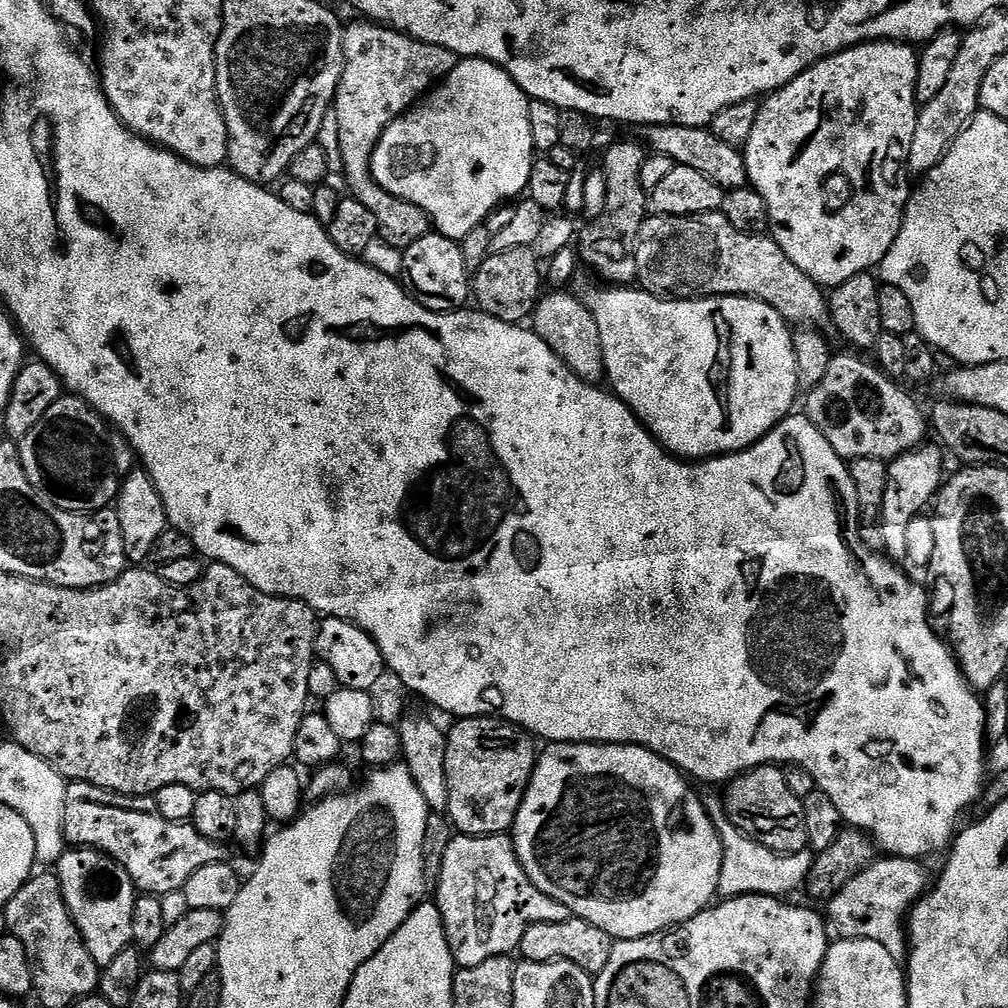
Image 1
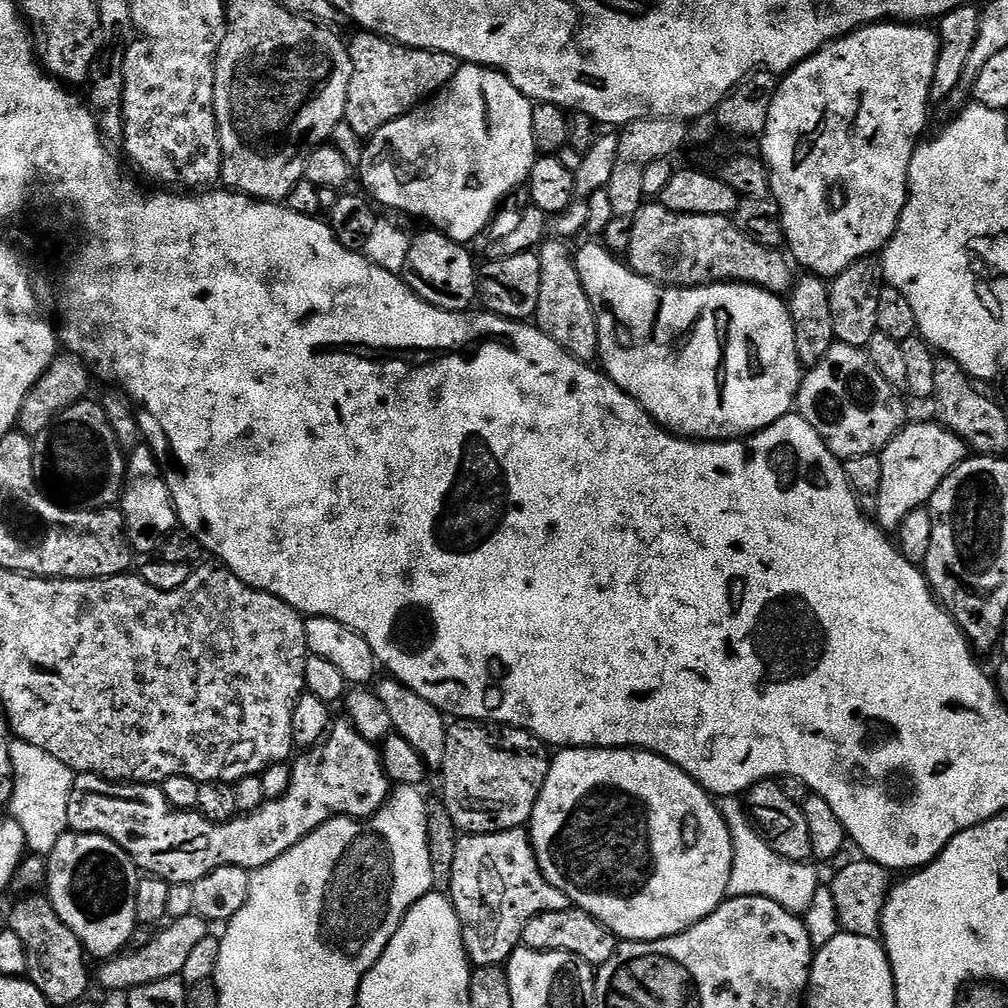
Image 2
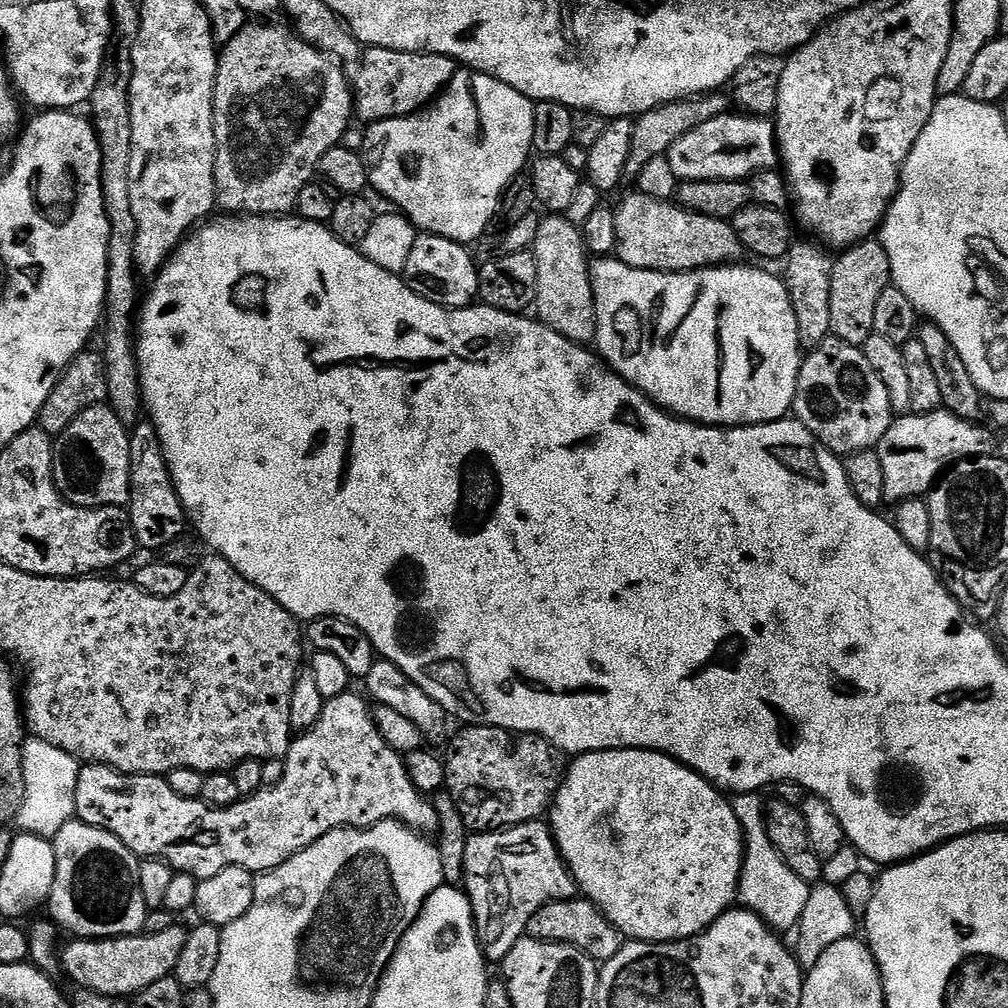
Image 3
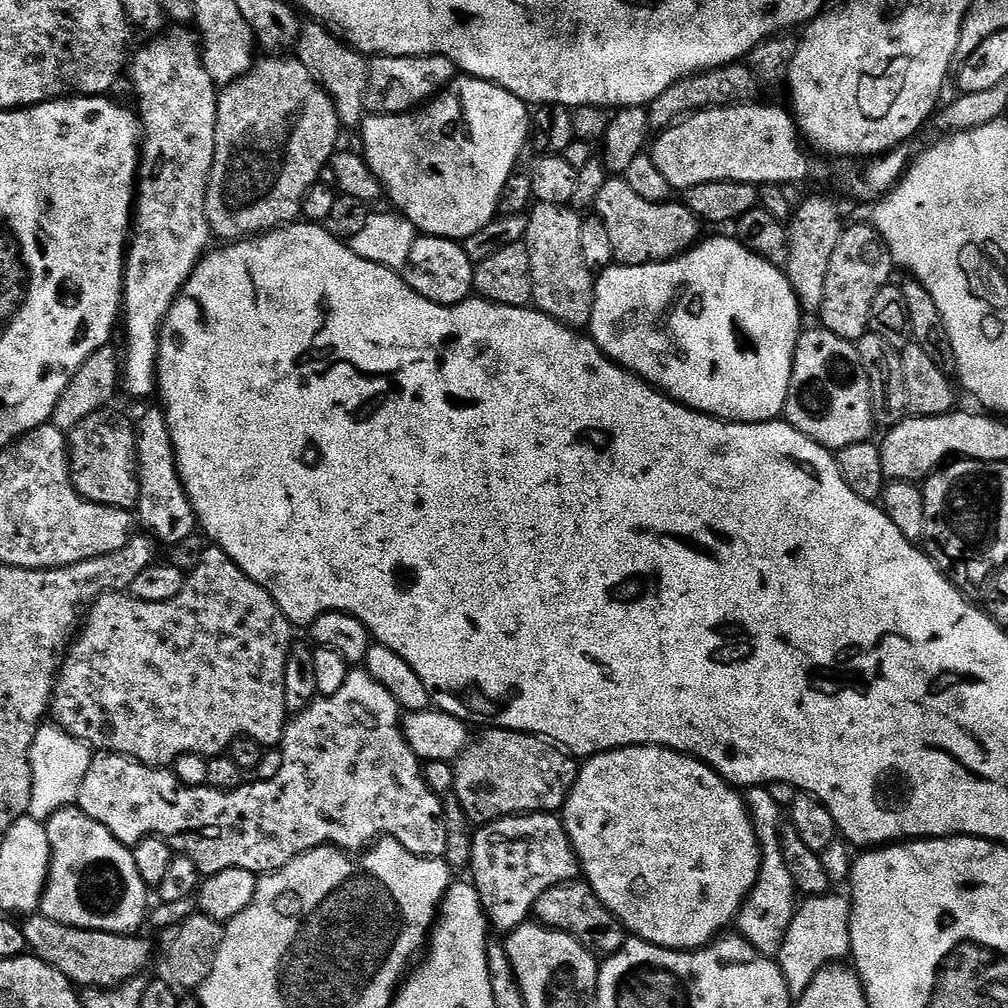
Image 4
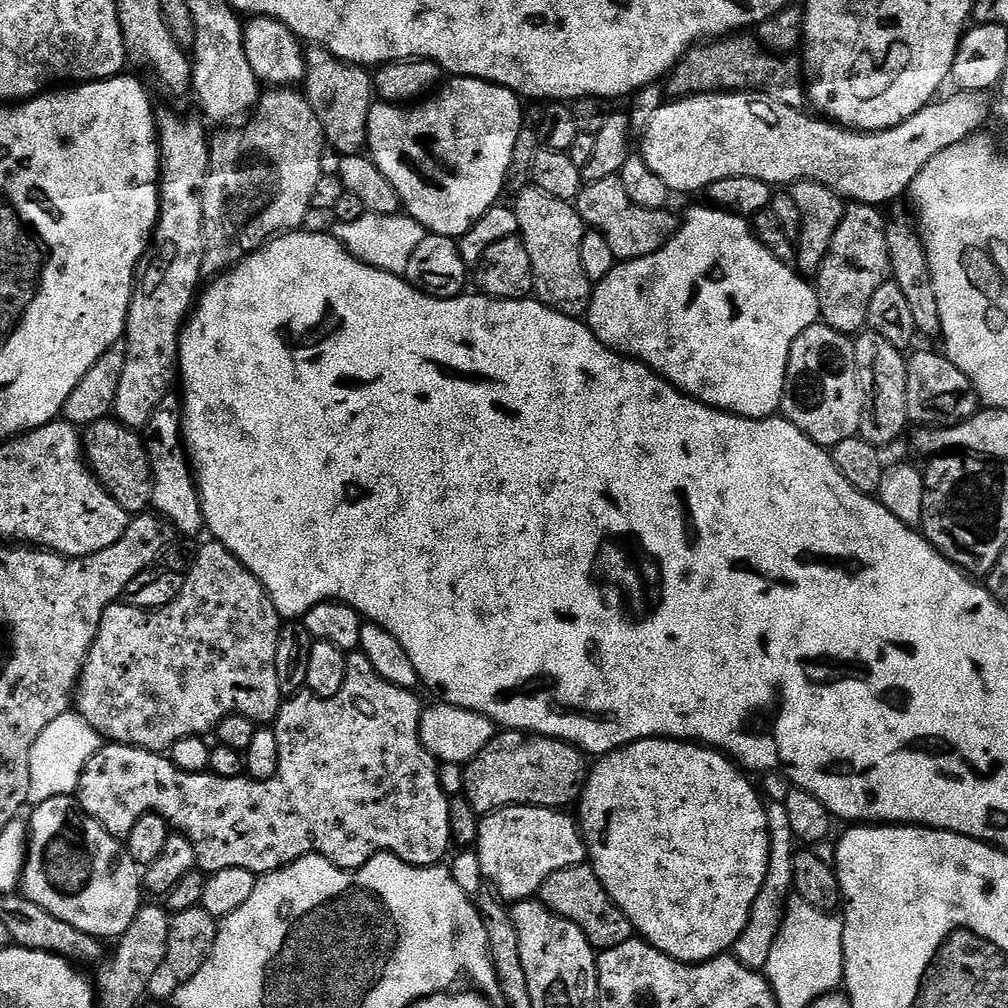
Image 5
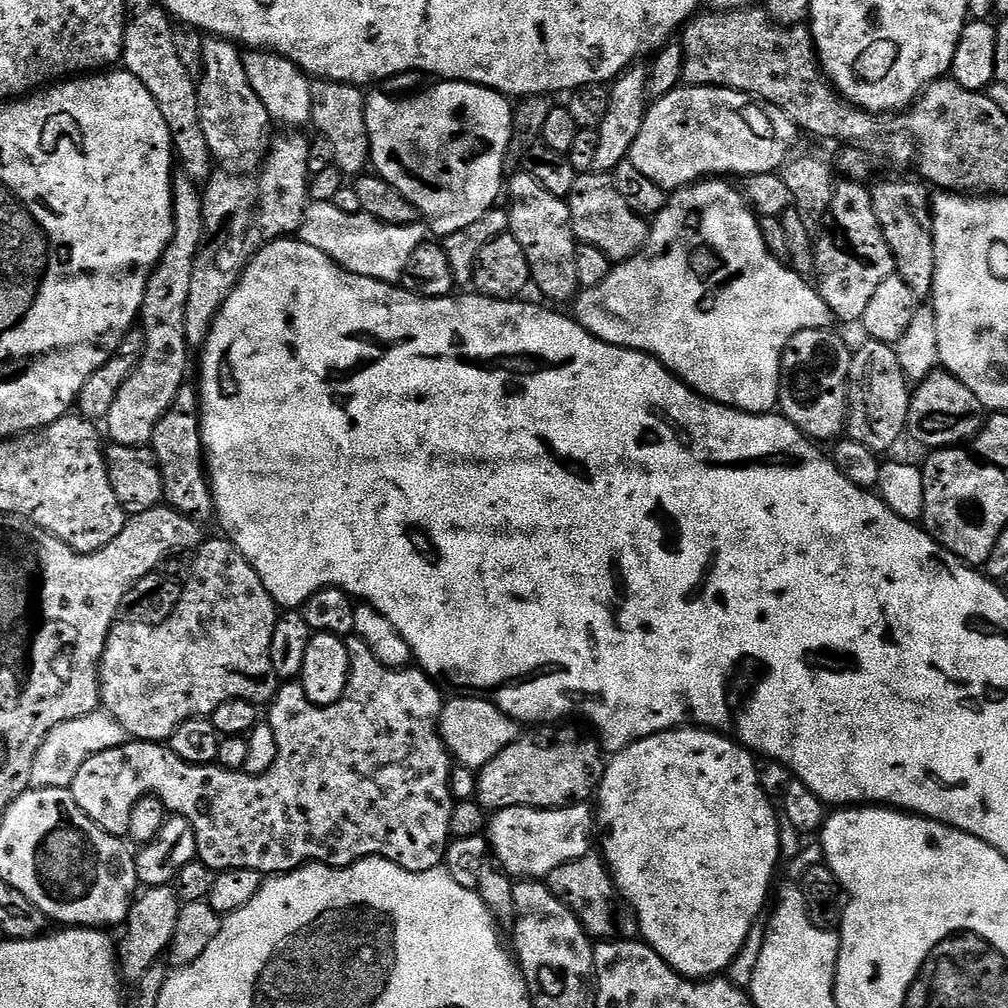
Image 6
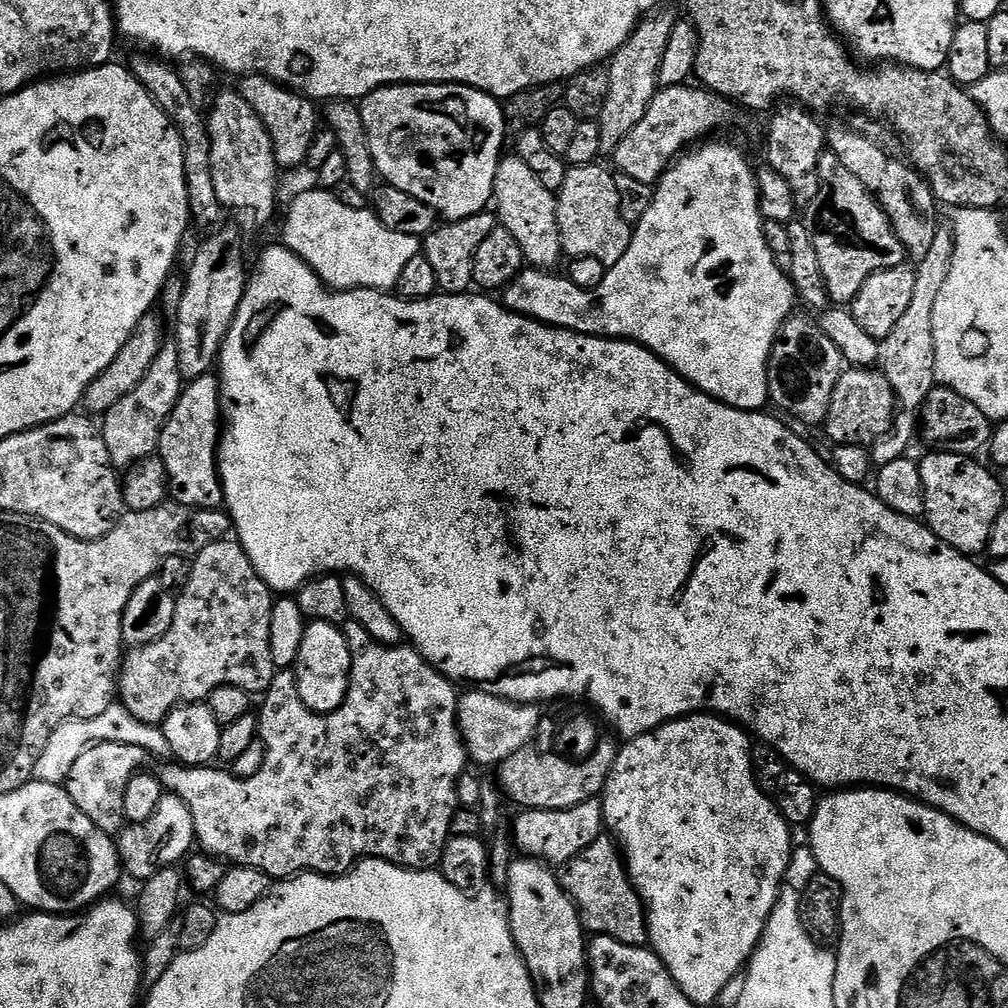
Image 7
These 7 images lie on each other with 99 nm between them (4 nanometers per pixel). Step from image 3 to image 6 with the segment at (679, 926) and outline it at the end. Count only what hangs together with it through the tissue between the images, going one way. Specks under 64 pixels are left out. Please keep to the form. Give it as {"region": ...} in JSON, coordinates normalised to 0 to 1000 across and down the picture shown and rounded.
{"region":[[[680,720],[664,722],[661,726],[628,734],[602,755],[599,771],[595,774],[593,789],[589,794],[589,821],[593,826],[594,844],[599,850],[599,856],[603,858],[603,866],[607,868],[607,874],[610,875],[619,894],[630,905],[633,925],[638,936],[651,943],[670,964],[685,972],[693,974],[721,965],[728,950],[736,942],[744,923],[751,920],[753,913],[750,912],[753,911],[758,896],[761,893],[763,896],[764,886],[767,884],[766,872],[770,869],[770,856],[775,856],[776,853],[774,813],[771,803],[770,806],[766,803],[767,795],[758,787],[752,776],[750,759],[747,747],[737,738],[730,737],[725,730],[701,722]]]}

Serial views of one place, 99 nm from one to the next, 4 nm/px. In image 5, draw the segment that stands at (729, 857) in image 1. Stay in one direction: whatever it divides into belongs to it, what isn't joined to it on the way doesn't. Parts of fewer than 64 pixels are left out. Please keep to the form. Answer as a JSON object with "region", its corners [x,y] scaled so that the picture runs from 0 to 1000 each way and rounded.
{"region":[[[765,796],[762,803],[762,826],[764,827],[764,855],[760,863],[760,875],[756,875],[756,883],[752,883],[752,891],[748,891],[748,899],[744,903],[744,911],[740,915],[740,923],[732,931],[728,947],[736,958],[756,962],[764,951],[764,942],[768,938],[768,931],[772,931],[772,923],[778,914],[778,905],[782,902],[782,894],[788,882],[788,851],[792,844],[792,834],[784,823],[784,812],[780,809],[780,800],[776,796]]]}

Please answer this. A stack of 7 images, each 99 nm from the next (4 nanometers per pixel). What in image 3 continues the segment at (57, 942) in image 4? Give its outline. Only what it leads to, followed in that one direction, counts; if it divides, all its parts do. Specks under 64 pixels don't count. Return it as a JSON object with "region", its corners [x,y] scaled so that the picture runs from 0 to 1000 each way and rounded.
{"region":[[[173,919],[169,923],[143,925],[137,929],[109,929],[106,931],[71,931],[68,937],[59,941],[59,953],[63,967],[67,967],[75,975],[76,981],[88,980],[102,988],[116,990],[134,990],[145,978],[153,978],[161,970],[172,967],[175,963],[177,946],[181,944],[187,925]]]}

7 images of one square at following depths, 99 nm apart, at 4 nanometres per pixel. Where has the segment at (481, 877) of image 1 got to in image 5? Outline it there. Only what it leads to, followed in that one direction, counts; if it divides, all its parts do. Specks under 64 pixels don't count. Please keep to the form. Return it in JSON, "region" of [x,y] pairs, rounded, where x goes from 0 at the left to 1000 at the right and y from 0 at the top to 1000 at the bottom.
{"region":[[[513,798],[511,802],[495,802],[477,813],[470,844],[477,853],[479,872],[499,893],[515,895],[529,892],[535,886],[538,875],[546,871],[546,867],[580,856],[581,838],[574,816],[568,811],[566,813],[563,808],[563,805],[551,802],[523,802],[520,798]]]}

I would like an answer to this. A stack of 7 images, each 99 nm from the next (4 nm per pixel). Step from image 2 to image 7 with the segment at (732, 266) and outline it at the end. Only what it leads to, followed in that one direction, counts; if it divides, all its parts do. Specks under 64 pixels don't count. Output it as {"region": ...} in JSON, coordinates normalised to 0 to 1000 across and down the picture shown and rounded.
{"region":[[[592,161],[564,166],[556,189],[552,191],[552,211],[561,251],[570,257],[592,257],[604,267],[621,252],[627,239],[628,223],[617,216],[610,174],[606,170],[603,172],[597,164]]]}

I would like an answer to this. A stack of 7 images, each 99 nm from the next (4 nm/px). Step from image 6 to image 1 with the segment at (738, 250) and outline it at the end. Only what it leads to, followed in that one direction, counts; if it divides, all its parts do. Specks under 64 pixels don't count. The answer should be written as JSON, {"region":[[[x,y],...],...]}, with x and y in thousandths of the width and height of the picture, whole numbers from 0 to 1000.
{"region":[[[572,273],[569,292],[593,319],[602,380],[607,380],[609,392],[639,418],[639,424],[660,448],[684,458],[735,448],[748,442],[787,408],[792,371],[786,329],[782,318],[760,300],[743,294],[660,298],[631,284],[596,284],[587,278]]]}

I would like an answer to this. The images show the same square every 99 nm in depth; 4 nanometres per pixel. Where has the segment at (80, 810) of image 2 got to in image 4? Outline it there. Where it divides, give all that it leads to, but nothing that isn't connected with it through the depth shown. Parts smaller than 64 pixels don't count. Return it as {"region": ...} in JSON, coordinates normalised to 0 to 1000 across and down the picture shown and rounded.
{"region":[[[349,665],[346,666],[343,678],[339,681],[339,685],[335,685],[335,688],[317,690],[311,694],[307,702],[301,702],[299,706],[293,707],[283,718],[282,732],[276,739],[276,745],[280,748],[280,764],[276,764],[276,768],[272,768],[272,772],[255,773],[254,778],[243,776],[239,782],[233,782],[227,786],[205,780],[189,782],[181,777],[167,762],[150,762],[148,758],[139,758],[127,750],[118,750],[116,746],[99,746],[92,749],[89,764],[85,764],[85,772],[81,772],[81,780],[75,789],[74,801],[80,802],[86,810],[93,812],[93,815],[105,819],[105,823],[109,823],[109,827],[113,827],[113,831],[117,831],[117,835],[122,837],[133,839],[146,829],[161,830],[171,840],[172,846],[187,849],[188,855],[192,855],[192,859],[196,859],[196,863],[202,869],[211,869],[220,863],[229,861],[248,863],[255,867],[275,865],[280,859],[284,859],[292,851],[304,847],[309,841],[328,839],[346,847],[356,847],[378,831],[394,833],[399,839],[403,839],[403,843],[407,843],[407,847],[412,849],[439,851],[442,847],[440,796],[438,791],[431,788],[431,784],[427,784],[427,780],[423,780],[419,755],[413,751],[411,744],[407,744],[407,740],[402,736],[401,723],[398,718],[399,703],[391,692],[391,688],[387,688],[387,685],[383,685],[383,681],[379,681],[379,677],[372,675],[364,665]]]}

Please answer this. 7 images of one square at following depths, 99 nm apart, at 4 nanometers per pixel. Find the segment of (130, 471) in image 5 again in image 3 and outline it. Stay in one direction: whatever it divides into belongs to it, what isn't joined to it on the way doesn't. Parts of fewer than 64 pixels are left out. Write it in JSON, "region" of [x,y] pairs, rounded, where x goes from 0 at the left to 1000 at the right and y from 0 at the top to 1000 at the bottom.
{"region":[[[100,399],[81,407],[52,442],[52,477],[60,493],[78,504],[118,504],[127,499],[129,484],[128,426],[117,417],[113,407]]]}

